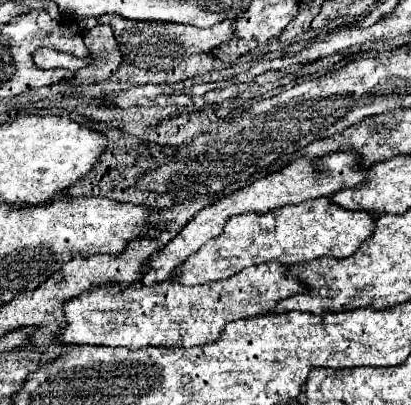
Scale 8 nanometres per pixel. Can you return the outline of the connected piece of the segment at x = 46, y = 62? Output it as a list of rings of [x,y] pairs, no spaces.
[[[37,48],[37,52],[33,54],[33,62],[37,68],[43,70],[53,70],[53,68],[63,68],[69,72],[77,72],[81,68],[85,68],[87,64],[91,64],[91,58],[75,58],[71,54],[59,52],[55,48]]]

